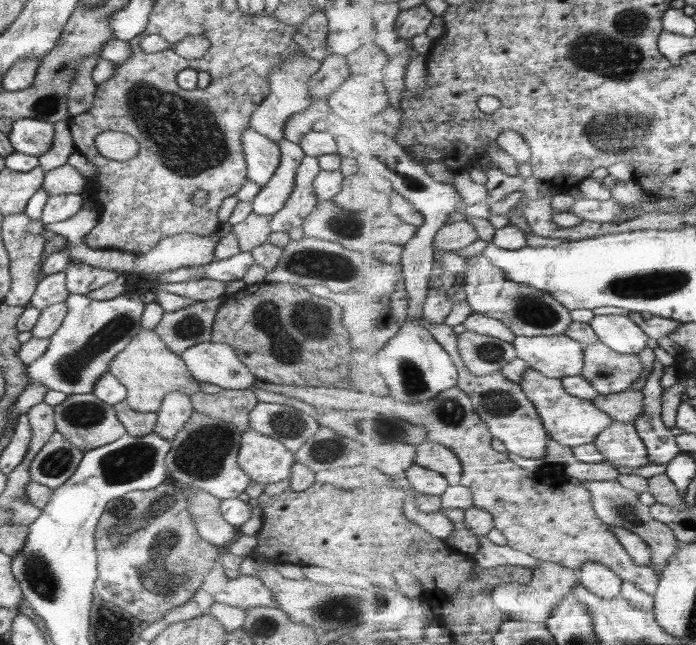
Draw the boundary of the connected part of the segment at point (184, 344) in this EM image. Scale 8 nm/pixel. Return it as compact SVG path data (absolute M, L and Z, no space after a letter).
M224 299L200 301L188 308L164 312L154 330L162 342L180 357L188 347L211 340L211 325Z

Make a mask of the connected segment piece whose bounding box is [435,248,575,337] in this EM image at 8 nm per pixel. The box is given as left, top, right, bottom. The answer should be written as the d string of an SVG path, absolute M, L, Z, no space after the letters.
M436 248L436 258L442 259L441 265L445 268L460 269L467 268L465 284L459 288L464 287L464 290L468 294L467 302L470 307L474 308L475 313L486 314L486 316L492 316L492 318L500 319L502 322L512 327L512 330L517 336L556 336L566 334L570 325L574 323L575 319L572 316L572 310L566 307L556 296L553 296L550 292L544 292L535 288L530 283L520 283L508 279L508 273L503 268L495 266L490 258L483 254L478 255L476 258L476 264L472 268L468 268L467 258L462 257L459 253L453 251L447 251L444 249Z

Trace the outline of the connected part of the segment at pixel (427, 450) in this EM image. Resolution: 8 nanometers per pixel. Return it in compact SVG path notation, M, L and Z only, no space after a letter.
M433 441L419 446L416 464L426 466L446 475L452 485L460 485L463 479L463 464L454 449Z

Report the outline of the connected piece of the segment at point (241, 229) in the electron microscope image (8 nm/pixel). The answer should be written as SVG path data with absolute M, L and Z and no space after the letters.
M251 213L243 222L233 225L233 234L240 246L240 253L246 254L268 240L271 221L271 216Z

